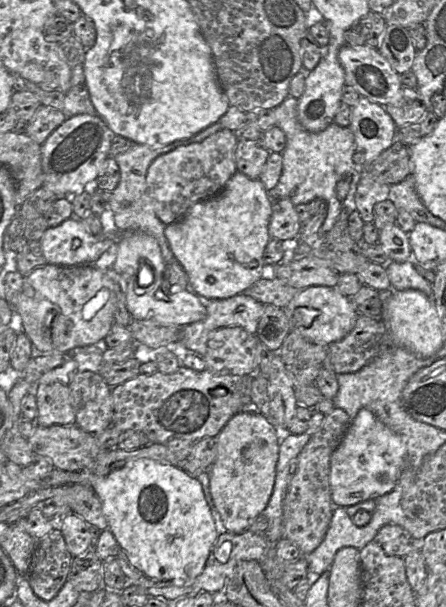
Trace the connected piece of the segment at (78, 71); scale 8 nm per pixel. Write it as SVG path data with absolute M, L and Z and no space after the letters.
M77 65L71 71L70 89L65 93L63 113L69 118L78 114L97 115L85 84L84 67Z

